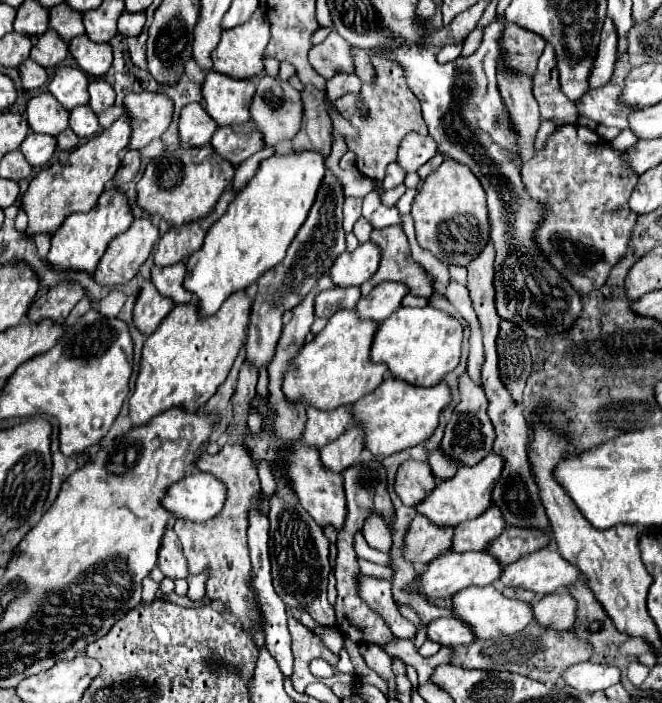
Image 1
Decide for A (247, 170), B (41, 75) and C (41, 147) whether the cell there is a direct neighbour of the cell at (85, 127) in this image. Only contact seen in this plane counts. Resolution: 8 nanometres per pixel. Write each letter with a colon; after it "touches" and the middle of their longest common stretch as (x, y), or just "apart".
A: apart
B: apart
C: apart

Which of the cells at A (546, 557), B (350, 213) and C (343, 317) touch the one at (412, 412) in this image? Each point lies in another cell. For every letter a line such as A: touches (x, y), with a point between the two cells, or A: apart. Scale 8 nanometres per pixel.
A: apart
B: apart
C: touches (369, 393)

